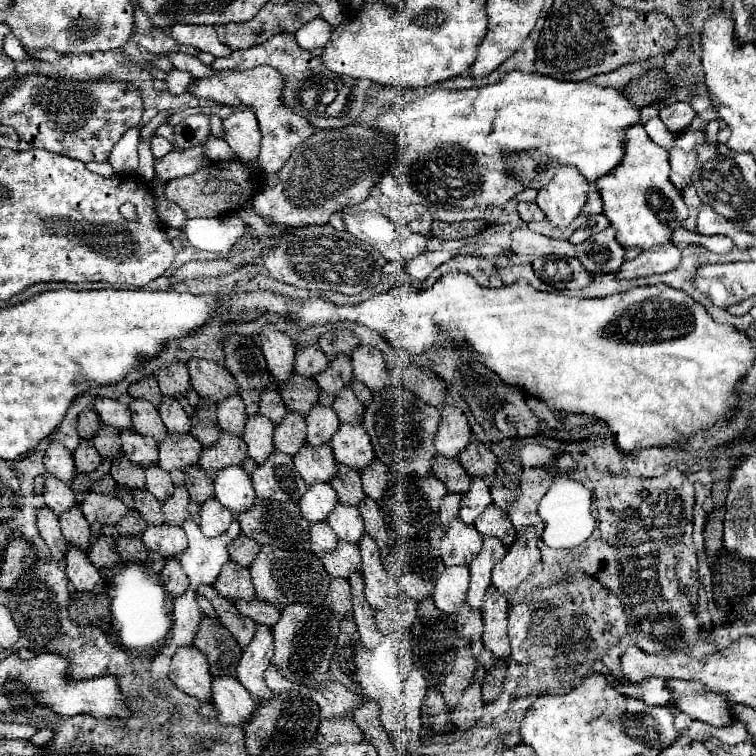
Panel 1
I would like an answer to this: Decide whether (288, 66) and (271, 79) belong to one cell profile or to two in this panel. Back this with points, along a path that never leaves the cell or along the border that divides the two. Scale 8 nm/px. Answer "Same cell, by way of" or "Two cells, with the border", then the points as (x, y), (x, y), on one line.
Two cells, with the border (218, 71), (243, 71), (259, 66), (270, 66), (278, 70), (286, 80), (286, 88), (283, 90), (285, 104), (292, 108), (299, 116), (309, 120)

